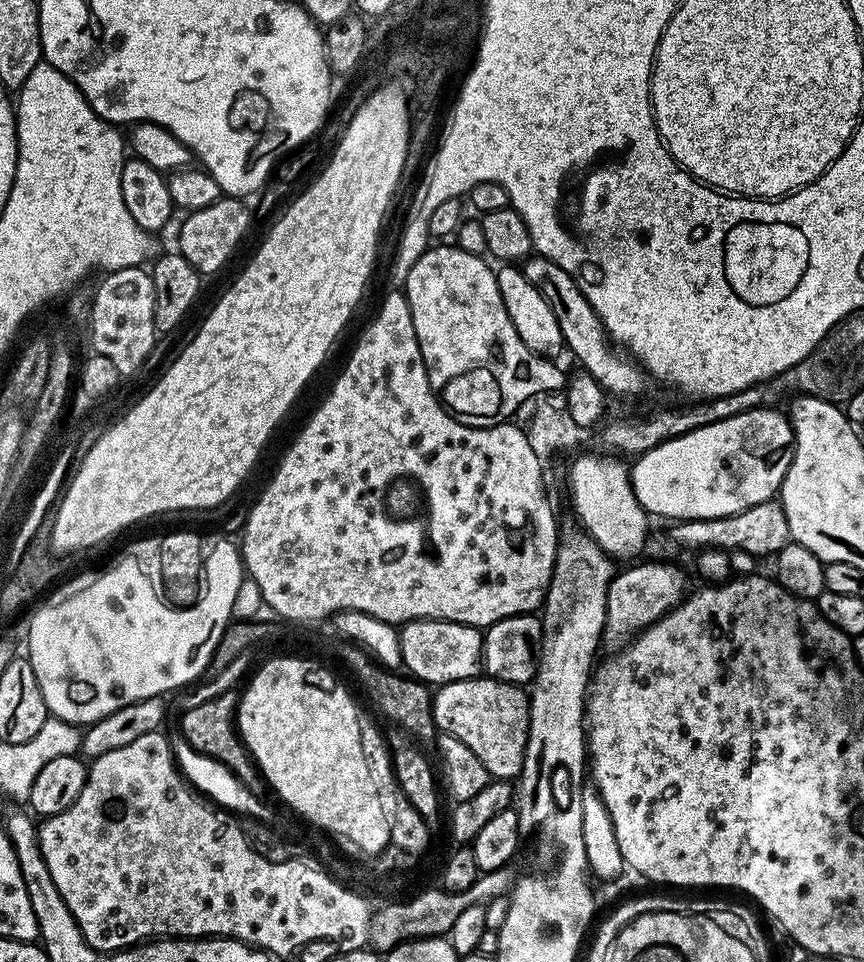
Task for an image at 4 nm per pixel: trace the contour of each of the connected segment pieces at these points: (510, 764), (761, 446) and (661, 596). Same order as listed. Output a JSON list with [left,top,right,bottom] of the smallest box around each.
[[432,678,530,782],[630,407,796,522],[602,564,685,654]]

